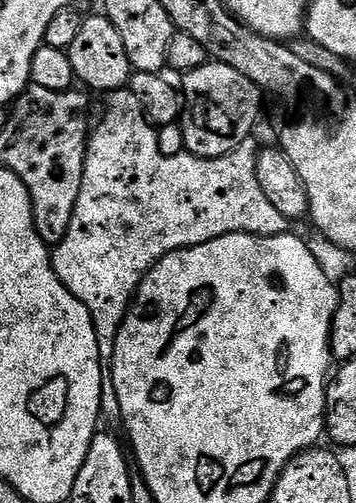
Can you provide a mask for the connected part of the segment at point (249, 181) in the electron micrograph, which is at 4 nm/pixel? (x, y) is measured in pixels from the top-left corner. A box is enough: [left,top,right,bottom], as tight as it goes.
[52,104,292,424]

